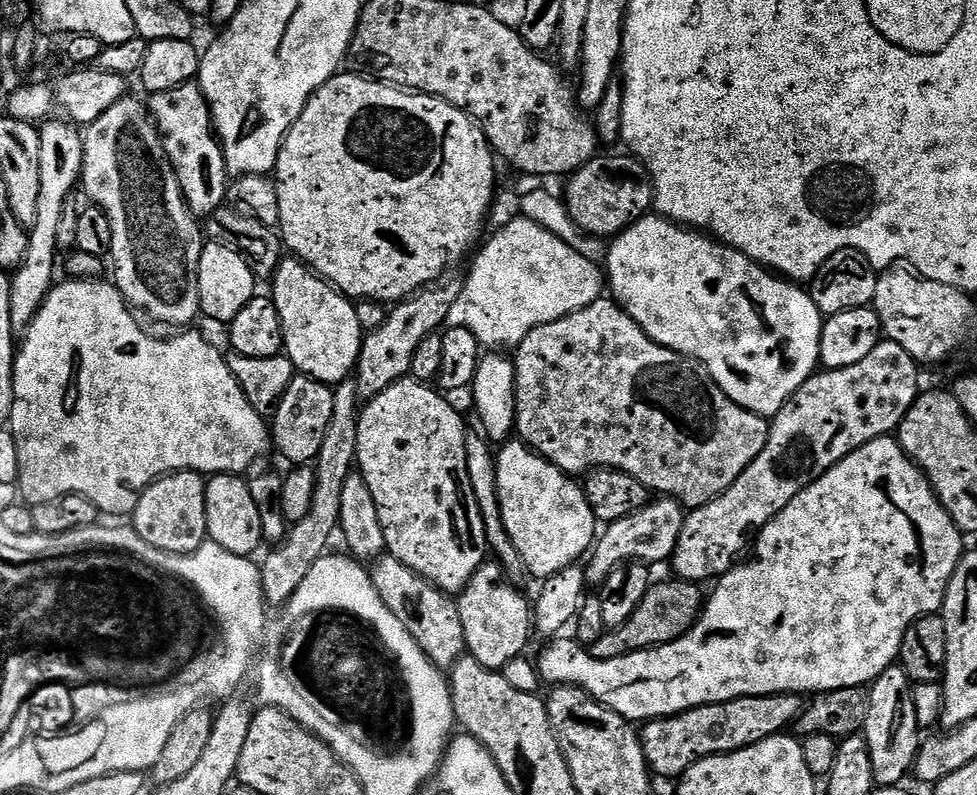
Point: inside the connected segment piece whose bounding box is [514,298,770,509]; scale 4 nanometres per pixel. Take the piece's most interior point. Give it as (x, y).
(573, 408)

